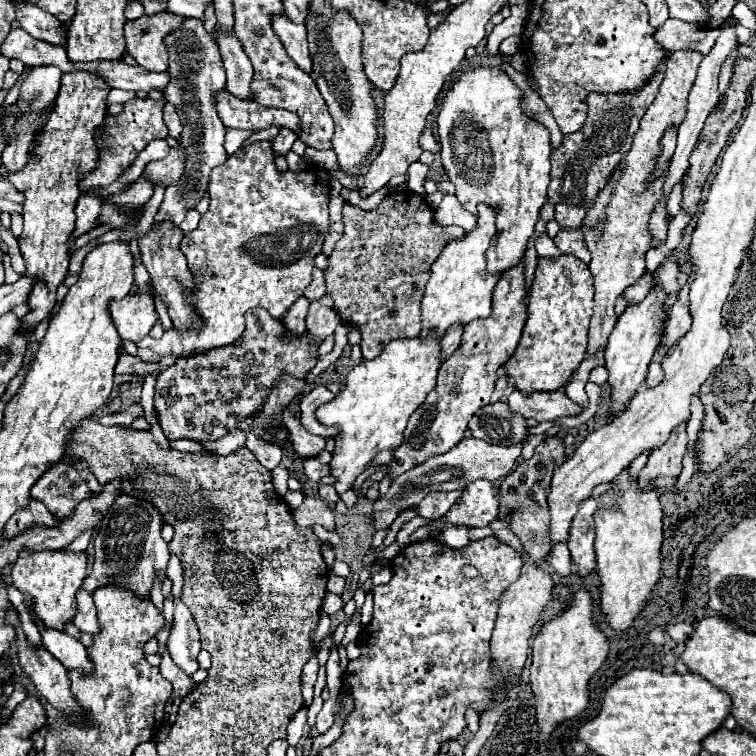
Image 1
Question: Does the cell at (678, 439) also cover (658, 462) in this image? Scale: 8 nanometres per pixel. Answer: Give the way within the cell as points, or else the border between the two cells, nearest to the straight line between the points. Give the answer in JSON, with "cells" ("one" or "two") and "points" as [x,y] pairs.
{"cells":"one","points":[[670,453]]}

